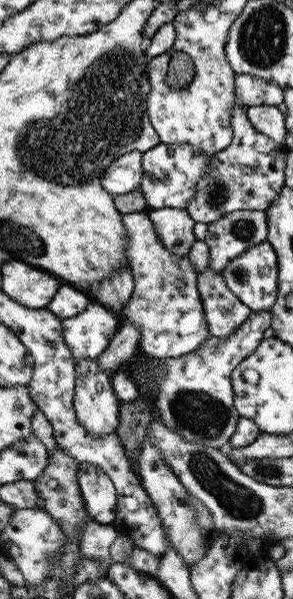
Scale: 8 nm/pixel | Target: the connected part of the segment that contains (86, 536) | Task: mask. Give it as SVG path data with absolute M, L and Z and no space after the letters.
M94 521L86 522L77 535L77 538L81 539L79 543L81 554L86 558L98 560L101 563L100 569L105 575L113 563L108 549L116 536L117 529L113 524L101 524Z

